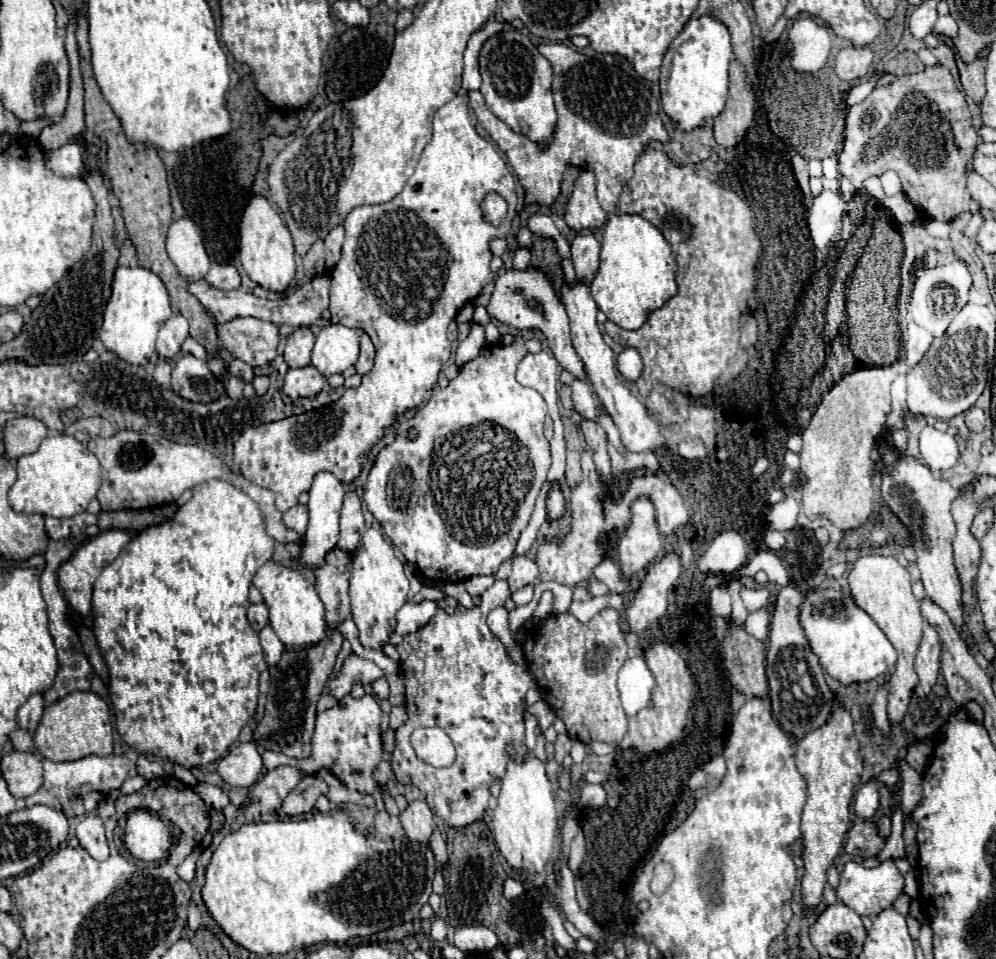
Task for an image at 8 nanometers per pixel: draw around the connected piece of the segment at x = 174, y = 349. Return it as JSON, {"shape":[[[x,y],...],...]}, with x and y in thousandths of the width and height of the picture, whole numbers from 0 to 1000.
{"shape":[[[175,325],[167,334],[167,338],[161,342],[157,367],[163,373],[173,375],[173,371],[177,371],[181,367],[181,361],[187,352],[189,352],[189,334],[185,330],[181,330],[181,325]]]}

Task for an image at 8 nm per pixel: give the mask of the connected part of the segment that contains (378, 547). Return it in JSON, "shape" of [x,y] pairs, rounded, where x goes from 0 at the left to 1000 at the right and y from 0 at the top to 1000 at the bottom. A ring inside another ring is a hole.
{"shape":[[[369,551],[363,557],[359,578],[353,582],[353,603],[351,603],[352,641],[361,657],[361,672],[367,676],[384,676],[390,663],[396,659],[396,640],[406,632],[410,619],[410,603],[406,599],[404,586],[396,580],[394,569],[378,551]]]}

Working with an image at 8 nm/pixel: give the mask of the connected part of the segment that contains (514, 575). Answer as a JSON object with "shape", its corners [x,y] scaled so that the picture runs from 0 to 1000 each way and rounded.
{"shape":[[[516,580],[514,582],[514,596],[510,601],[510,609],[512,609],[514,617],[524,611],[536,609],[538,603],[540,603],[540,592],[534,582],[530,582],[530,580]]]}

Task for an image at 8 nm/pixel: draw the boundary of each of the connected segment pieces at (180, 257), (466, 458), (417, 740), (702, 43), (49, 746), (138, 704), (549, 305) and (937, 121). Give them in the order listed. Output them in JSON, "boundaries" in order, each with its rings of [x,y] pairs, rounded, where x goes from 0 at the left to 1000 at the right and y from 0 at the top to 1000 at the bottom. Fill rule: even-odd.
{"boundaries":[[[[189,225],[171,234],[167,246],[167,261],[183,288],[193,292],[207,288],[211,269],[203,252],[201,238]]],[[[516,350],[514,359],[490,359],[490,361],[486,361],[478,375],[466,380],[460,386],[460,392],[456,396],[452,396],[450,405],[436,409],[434,415],[428,419],[428,423],[420,425],[414,436],[400,440],[398,459],[394,463],[386,465],[376,480],[376,486],[369,494],[367,509],[365,509],[365,523],[367,523],[369,532],[376,536],[376,540],[382,544],[382,548],[386,551],[388,559],[396,565],[396,569],[408,580],[408,584],[414,582],[418,592],[422,594],[422,599],[428,601],[430,605],[438,605],[438,607],[446,607],[450,603],[468,605],[476,599],[494,601],[496,596],[500,596],[504,586],[508,586],[516,580],[516,571],[518,571],[518,565],[522,561],[522,555],[530,548],[532,536],[536,532],[538,517],[540,517],[540,513],[548,501],[550,490],[552,490],[554,475],[552,475],[552,461],[546,457],[546,436],[550,430],[548,419],[538,407],[520,400],[520,396],[516,392],[520,380],[524,377],[524,373],[528,369],[530,369],[530,365],[528,365],[528,357],[524,350]],[[410,446],[420,448],[420,457],[416,461],[410,461],[410,457],[408,457]]],[[[422,757],[416,770],[416,784],[422,792],[434,799],[454,799],[458,782],[452,767],[442,757]]],[[[717,17],[693,19],[685,33],[675,42],[665,65],[663,96],[667,117],[681,129],[683,136],[695,136],[725,117],[731,98],[733,63],[733,33]]],[[[72,722],[50,734],[44,740],[40,757],[34,765],[36,782],[54,795],[62,792],[78,792],[90,786],[110,788],[112,786],[112,755],[110,755],[110,738],[108,734],[94,722]]],[[[209,501],[199,505],[193,511],[193,519],[175,536],[175,540],[167,542],[165,546],[145,551],[137,561],[133,561],[124,569],[120,580],[102,594],[102,599],[94,609],[94,621],[92,621],[94,661],[98,667],[100,680],[110,697],[110,730],[114,734],[116,759],[122,772],[131,780],[135,780],[141,786],[167,790],[185,801],[195,801],[195,799],[207,799],[211,795],[221,792],[229,784],[231,776],[237,774],[243,757],[255,747],[255,740],[259,736],[259,707],[265,699],[269,699],[259,659],[249,651],[247,636],[251,632],[249,613],[253,609],[253,603],[259,596],[259,592],[273,582],[273,578],[275,578],[275,563],[267,555],[267,544],[265,544],[265,536],[261,534],[261,528],[231,503]]],[[[512,279],[512,282],[508,282],[504,288],[498,290],[496,304],[494,304],[494,311],[488,319],[488,323],[490,323],[492,332],[498,332],[500,336],[514,340],[518,344],[528,344],[528,342],[542,344],[552,355],[554,369],[564,380],[564,384],[568,384],[576,394],[588,396],[584,375],[580,373],[580,369],[574,363],[570,327],[564,317],[564,309],[558,304],[556,294],[552,292],[550,284],[538,282],[538,279],[528,279],[528,282]]],[[[946,67],[932,69],[930,73],[914,79],[904,79],[892,90],[878,92],[876,98],[855,111],[849,121],[849,138],[847,138],[847,154],[841,161],[843,181],[853,186],[857,192],[863,192],[871,181],[888,181],[890,177],[898,177],[904,188],[914,211],[934,223],[938,229],[952,231],[964,221],[970,221],[974,215],[974,202],[970,200],[972,171],[980,158],[982,138],[976,131],[976,121],[972,117],[972,108],[952,71]]]]}

